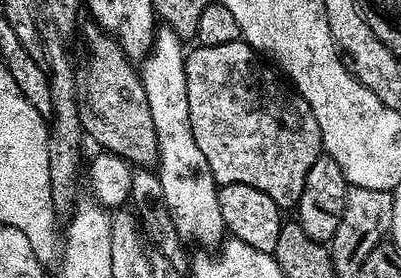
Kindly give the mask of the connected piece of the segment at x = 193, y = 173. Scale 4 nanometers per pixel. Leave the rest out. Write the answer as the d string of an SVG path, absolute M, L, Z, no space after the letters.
M164 26L156 29L153 45L151 50L145 56L145 59L140 61L139 75L143 82L143 90L147 90L147 106L151 106L151 122L155 122L155 138L157 139L157 162L155 165L156 175L163 186L163 198L167 202L167 210L171 214L171 218L175 222L175 230L180 234L182 240L192 242L194 240L197 244L206 244L206 249L213 250L218 247L226 239L227 233L225 230L225 223L223 222L223 214L219 214L219 198L217 197L217 189L219 187L217 179L211 174L211 166L207 166L207 158L203 158L203 150L199 150L199 146L195 146L195 134L191 134L191 110L187 110L187 70L185 69L185 58L187 55L186 49L183 47L181 37L175 34L175 30L166 28Z

